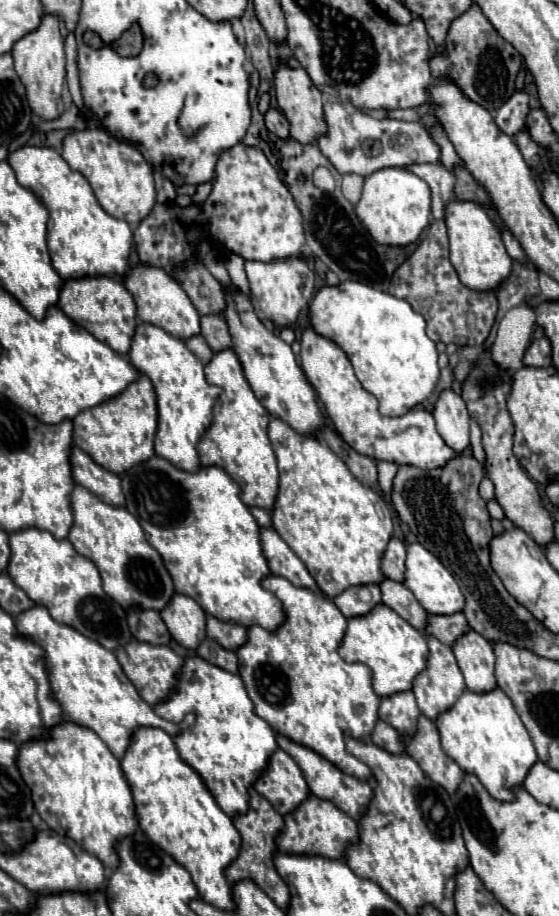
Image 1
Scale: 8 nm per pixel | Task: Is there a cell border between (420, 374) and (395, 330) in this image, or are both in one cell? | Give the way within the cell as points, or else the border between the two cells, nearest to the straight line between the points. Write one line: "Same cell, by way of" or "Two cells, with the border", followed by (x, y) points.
Same cell, by way of (412, 371), (388, 364)

